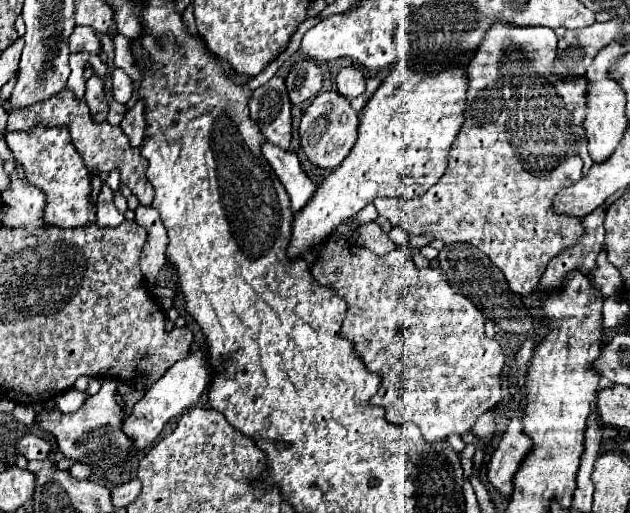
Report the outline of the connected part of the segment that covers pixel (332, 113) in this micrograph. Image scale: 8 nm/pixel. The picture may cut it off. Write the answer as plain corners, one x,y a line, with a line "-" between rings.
337,90
321,92
305,110
299,124
299,140
307,158
319,168
337,168
357,140
357,114
351,108
351,100

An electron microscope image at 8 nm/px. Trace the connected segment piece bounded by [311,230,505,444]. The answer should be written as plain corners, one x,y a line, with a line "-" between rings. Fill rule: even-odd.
355,230
347,236
325,240
315,250
317,264
311,274
319,286
331,288
347,302
341,336
355,344
355,354
369,372
381,376
381,386
369,404
385,408
385,420
401,426
413,422
421,428
429,444
445,440
451,432
463,434
475,420
491,410
501,396
501,368
505,364
503,348
483,332
485,316
461,294
453,292
439,268
417,270
407,250
395,248
387,256
377,256
355,242

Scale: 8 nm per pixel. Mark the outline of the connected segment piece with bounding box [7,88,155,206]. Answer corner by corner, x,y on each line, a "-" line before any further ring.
65,88
61,96
55,96
53,100
37,104
37,108
27,108
25,112
11,112
9,122
7,122
7,132
21,132
29,130
35,124
43,124
45,128
67,128
71,134
71,142
77,148
79,154
83,154
83,164
91,174
109,174
119,168
121,174
121,184
127,184
131,192
137,196
137,200
143,206
151,206
153,202
153,186
149,184
145,170
147,170
147,160
141,156
139,148
131,150
129,138
123,132
121,126
113,126
109,122
97,122
85,102
77,102
73,94

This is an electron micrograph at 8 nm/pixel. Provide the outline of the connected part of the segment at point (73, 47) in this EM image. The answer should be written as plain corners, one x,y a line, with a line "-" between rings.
75,26
73,34
69,36
69,50
71,50
71,52
101,54
103,46
101,46
99,38
95,36
93,28
89,28
89,26

